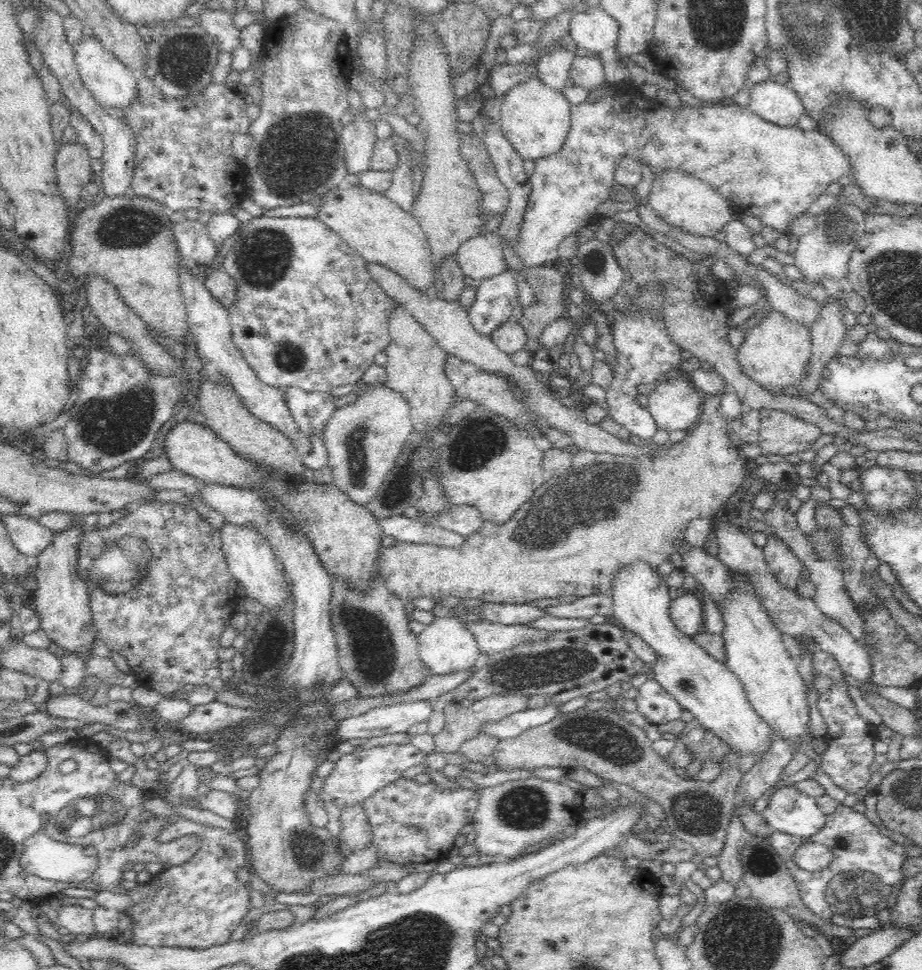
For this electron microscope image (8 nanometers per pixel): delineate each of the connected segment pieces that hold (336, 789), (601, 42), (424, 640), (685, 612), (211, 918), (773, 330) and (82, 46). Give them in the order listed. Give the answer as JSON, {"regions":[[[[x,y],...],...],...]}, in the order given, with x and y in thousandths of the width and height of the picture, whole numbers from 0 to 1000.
{"regions":[[[[423,767],[410,769],[401,773],[388,773],[382,777],[372,778],[364,787],[362,795],[350,803],[347,813],[346,825],[356,839],[356,851],[352,853],[359,863],[368,865],[370,858],[370,844],[375,831],[394,829],[412,812],[425,808],[436,802],[436,798],[444,792],[456,789],[461,785],[462,778],[450,771],[447,767]]],[[[627,9],[620,13],[617,35],[626,47],[625,58],[665,55],[672,28],[654,9]]],[[[493,634],[472,636],[465,644],[461,644],[461,648],[452,656],[452,669],[458,684],[464,688],[467,696],[488,695],[512,689],[522,673],[514,654],[508,651],[508,644]]],[[[743,610],[738,615],[729,619],[726,635],[733,647],[744,656],[753,656],[761,649],[764,641],[762,622],[757,611]]],[[[193,840],[179,843],[183,852],[170,866],[183,869],[202,861],[215,861],[219,866],[213,882],[202,891],[150,906],[151,912],[144,916],[106,919],[100,928],[111,936],[141,944],[142,951],[146,951],[144,971],[149,973],[219,979],[249,971],[252,961],[262,955],[272,937],[272,916],[266,914],[255,900],[271,890],[264,858],[248,860],[241,854],[214,849]]],[[[834,320],[823,334],[811,339],[807,352],[799,359],[799,371],[805,382],[841,407],[848,406],[848,400],[859,398],[870,390],[880,366],[880,339],[859,332],[841,320]]],[[[89,37],[87,45],[82,45],[80,52],[80,64],[85,71],[91,89],[100,96],[105,106],[111,111],[141,111],[145,105],[150,105],[150,81],[148,74],[139,71],[132,63],[112,48],[112,45],[103,38]]]]}

